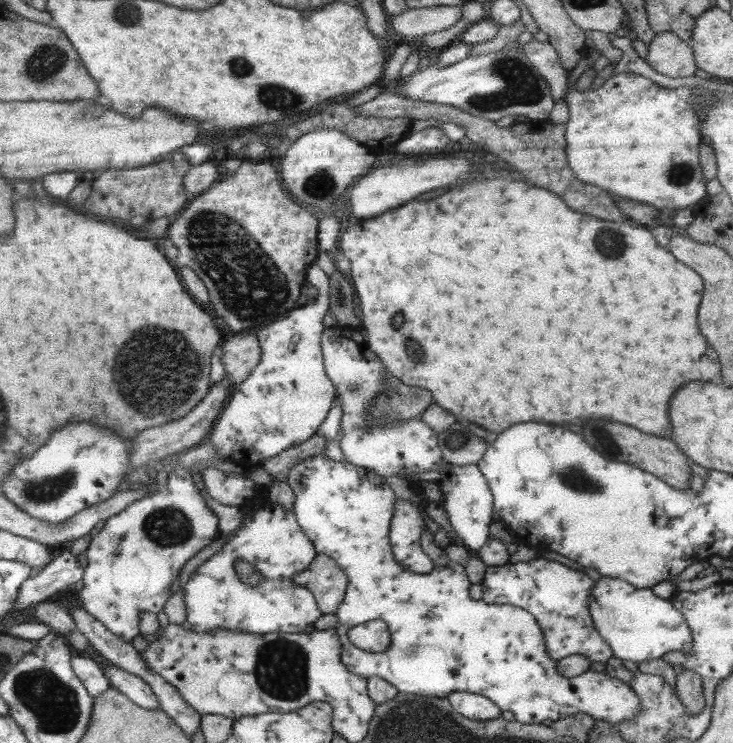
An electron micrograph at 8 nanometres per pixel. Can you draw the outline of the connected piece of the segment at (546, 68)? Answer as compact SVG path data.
M532 37L522 49L530 60L533 71L548 82L552 98L556 101L566 96L569 92L570 74L562 67L555 47Z

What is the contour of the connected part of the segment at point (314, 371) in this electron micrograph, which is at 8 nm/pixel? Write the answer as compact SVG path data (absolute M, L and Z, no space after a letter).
M313 262L307 266L306 278L306 281L319 289L319 293L310 304L296 306L286 316L253 333L261 346L260 362L244 382L233 386L228 401L204 441L206 444L213 444L218 453L226 458L225 460L240 465L246 460L251 460L252 464L264 462L284 449L300 444L316 434L332 408L335 388L326 376L321 347L321 337L325 329L324 316L330 310L329 276L318 267L316 262Z

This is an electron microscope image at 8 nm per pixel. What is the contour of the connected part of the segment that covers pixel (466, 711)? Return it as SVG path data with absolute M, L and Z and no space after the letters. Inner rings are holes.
M453 692L447 698L464 718L485 721L501 716L500 707L481 694Z

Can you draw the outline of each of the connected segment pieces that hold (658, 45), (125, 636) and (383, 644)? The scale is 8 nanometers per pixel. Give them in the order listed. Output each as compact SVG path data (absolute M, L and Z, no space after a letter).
M664 32L656 34L647 45L646 62L656 72L672 78L694 77L698 70L693 48L677 34Z
M184 465L175 466L171 474L170 484L166 488L156 488L152 494L131 502L122 512L107 518L104 527L91 538L90 545L84 553L85 570L82 578L84 587L82 590L79 590L79 592L75 592L78 601L80 601L80 607L82 607L86 613L90 614L90 617L94 617L98 622L101 622L110 632L113 632L126 642L131 642L132 639L139 634L140 615L146 612L157 615L163 611L166 601L170 599L170 595L173 593L172 585L178 576L183 575L182 568L186 565L186 562L196 556L200 550L206 548L206 546L217 539L218 536L218 516L206 505L204 497L200 495L200 491L192 479L191 468L185 467Z
M380 619L353 626L348 638L366 652L384 652L391 641L389 626Z

